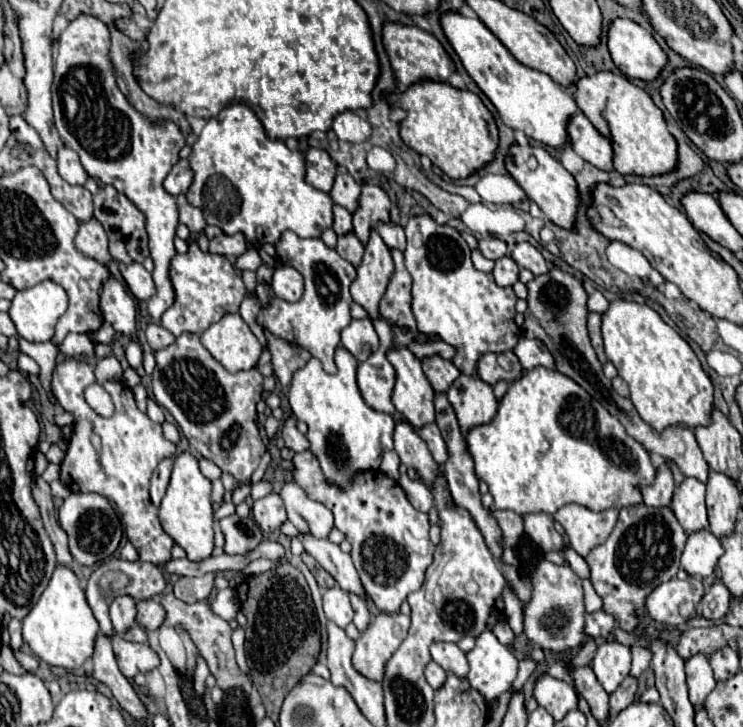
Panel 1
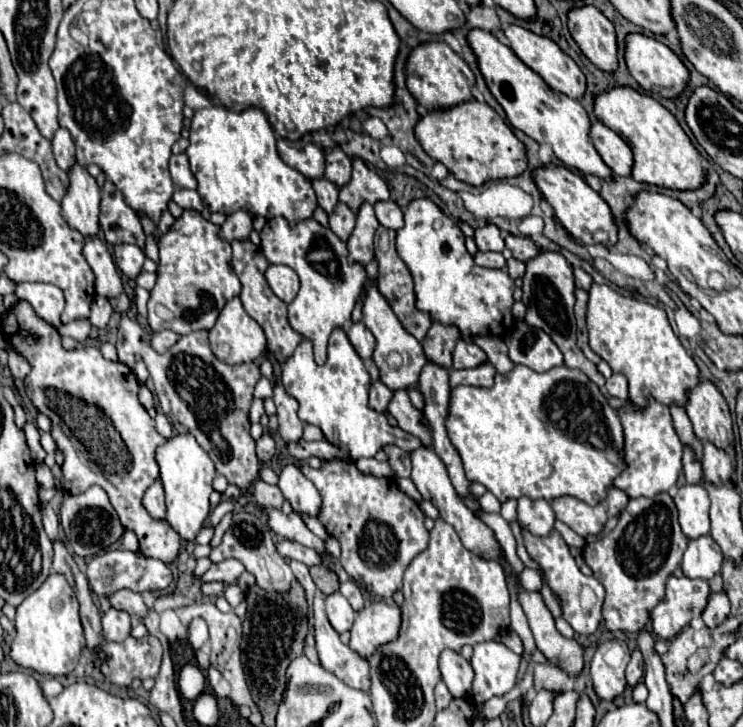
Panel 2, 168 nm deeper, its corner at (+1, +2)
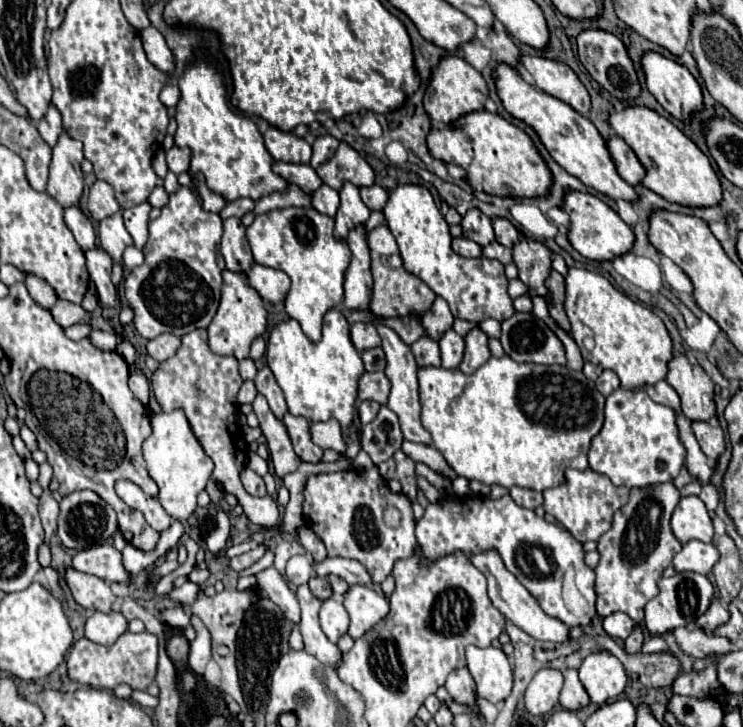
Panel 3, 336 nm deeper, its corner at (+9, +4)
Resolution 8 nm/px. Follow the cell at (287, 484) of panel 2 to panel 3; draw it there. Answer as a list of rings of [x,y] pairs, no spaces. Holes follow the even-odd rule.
[[[258,393],[252,407],[254,407],[254,413],[258,415],[260,429],[266,435],[272,465],[274,465],[274,473],[278,477],[284,477],[286,473],[296,471],[298,465],[300,465],[300,457],[292,449],[292,443],[290,443],[290,437],[286,433],[284,423],[272,413],[272,409],[268,407],[268,401],[264,399],[264,395]]]

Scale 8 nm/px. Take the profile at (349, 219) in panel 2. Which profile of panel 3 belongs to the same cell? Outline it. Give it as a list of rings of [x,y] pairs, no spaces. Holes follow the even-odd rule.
[[[320,185],[312,193],[312,207],[324,215],[334,217],[334,213],[338,211],[338,191],[330,189],[328,185]]]

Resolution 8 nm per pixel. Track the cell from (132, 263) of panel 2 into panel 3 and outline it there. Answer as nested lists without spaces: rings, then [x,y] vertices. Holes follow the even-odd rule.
[[[122,211],[106,217],[100,221],[98,227],[98,235],[100,235],[100,245],[114,257],[114,261],[122,259],[122,251],[132,245],[132,237],[124,227],[124,219],[122,219]]]

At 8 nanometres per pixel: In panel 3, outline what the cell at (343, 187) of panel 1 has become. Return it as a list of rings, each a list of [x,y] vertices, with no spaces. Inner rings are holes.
[[[332,135],[318,137],[314,141],[314,145],[312,145],[312,161],[310,161],[310,165],[316,169],[322,161],[332,159],[336,149],[338,149],[338,139],[336,137],[332,137]]]

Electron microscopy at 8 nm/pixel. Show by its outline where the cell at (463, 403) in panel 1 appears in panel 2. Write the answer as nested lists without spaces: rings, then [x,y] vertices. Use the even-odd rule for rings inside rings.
[[[482,363],[482,367],[450,371],[450,387],[456,385],[474,385],[474,387],[492,387],[496,371],[490,363]]]

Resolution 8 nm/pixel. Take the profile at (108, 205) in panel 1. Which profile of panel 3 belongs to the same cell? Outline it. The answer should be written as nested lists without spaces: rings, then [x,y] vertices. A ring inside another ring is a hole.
[[[96,181],[96,183],[90,187],[88,209],[90,209],[90,215],[92,215],[96,221],[100,221],[102,217],[108,217],[110,213],[120,211],[120,205],[118,205],[118,201],[114,199],[114,191],[112,191],[110,183],[106,183],[106,181]]]

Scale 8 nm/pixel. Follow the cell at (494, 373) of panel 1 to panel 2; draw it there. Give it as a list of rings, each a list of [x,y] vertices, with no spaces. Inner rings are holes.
[[[458,341],[454,349],[454,369],[470,369],[486,363],[486,353],[474,343]]]

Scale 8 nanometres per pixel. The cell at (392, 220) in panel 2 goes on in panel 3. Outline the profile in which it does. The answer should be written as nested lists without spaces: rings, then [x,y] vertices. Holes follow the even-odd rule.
[[[374,183],[372,187],[360,187],[360,195],[370,211],[382,211],[382,205],[386,205],[388,191],[384,191],[380,185]]]

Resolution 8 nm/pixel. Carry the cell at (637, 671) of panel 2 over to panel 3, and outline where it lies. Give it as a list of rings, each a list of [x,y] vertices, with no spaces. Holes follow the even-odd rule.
[[[634,623],[634,631],[624,641],[628,653],[638,653],[640,651],[640,647],[644,643],[644,631],[646,631],[646,627],[642,623]]]

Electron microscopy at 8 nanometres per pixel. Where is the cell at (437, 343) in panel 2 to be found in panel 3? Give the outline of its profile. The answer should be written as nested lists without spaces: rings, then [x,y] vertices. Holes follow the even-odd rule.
[[[436,297],[432,307],[422,317],[422,325],[424,325],[426,333],[430,333],[430,337],[436,341],[442,337],[442,333],[446,329],[452,327],[452,321],[454,321],[454,317],[450,313],[450,307],[442,297]]]

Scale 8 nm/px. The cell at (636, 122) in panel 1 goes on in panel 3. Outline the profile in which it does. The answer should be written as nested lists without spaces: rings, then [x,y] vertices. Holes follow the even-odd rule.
[[[626,107],[626,111],[616,111],[616,113],[610,115],[610,125],[634,149],[634,153],[638,153],[638,159],[642,161],[642,165],[646,165],[646,177],[642,181],[644,187],[662,195],[670,203],[678,203],[678,205],[684,205],[684,207],[714,207],[714,205],[720,205],[722,185],[720,185],[720,179],[714,173],[712,165],[710,165],[710,159],[674,123],[670,123],[668,119],[664,119],[662,115],[658,115],[656,111],[652,111],[648,107]]]

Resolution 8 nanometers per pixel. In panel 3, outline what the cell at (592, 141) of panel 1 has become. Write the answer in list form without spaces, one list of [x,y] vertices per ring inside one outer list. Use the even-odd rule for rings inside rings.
[[[612,137],[608,141],[608,149],[614,157],[614,163],[618,165],[620,177],[630,185],[640,185],[646,175],[646,169],[638,161],[636,153],[626,145],[626,141],[622,137]]]

